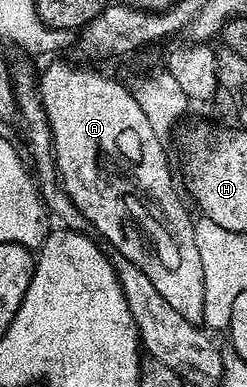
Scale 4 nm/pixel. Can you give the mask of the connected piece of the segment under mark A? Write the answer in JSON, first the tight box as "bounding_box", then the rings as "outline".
{"bounding_box":[39,64,203,325],"outline":[[[77,64],[47,65],[45,73],[42,71],[39,76],[39,91],[41,105],[49,119],[49,129],[53,132],[57,175],[71,202],[85,215],[86,223],[97,230],[96,235],[110,249],[117,248],[113,250],[127,257],[143,270],[143,274],[147,274],[147,278],[151,278],[155,290],[163,294],[165,301],[171,302],[171,310],[179,310],[187,322],[200,325],[203,314],[203,261],[199,258],[199,246],[195,246],[195,220],[189,217],[173,185],[166,145],[151,130],[132,91],[101,72],[80,68]]]}

